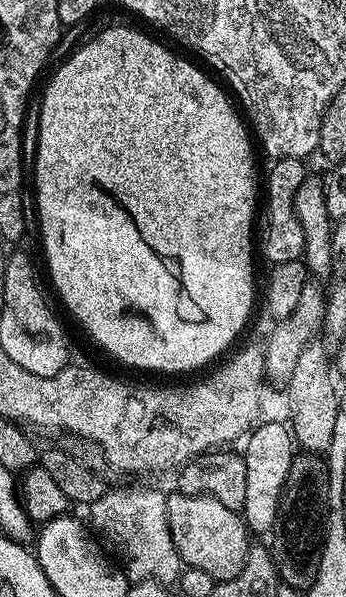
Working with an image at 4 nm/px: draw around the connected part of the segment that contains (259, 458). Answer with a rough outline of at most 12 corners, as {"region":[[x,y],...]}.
{"region":[[259,423],[244,455],[248,487],[240,515],[269,533],[296,455],[285,423]]}

